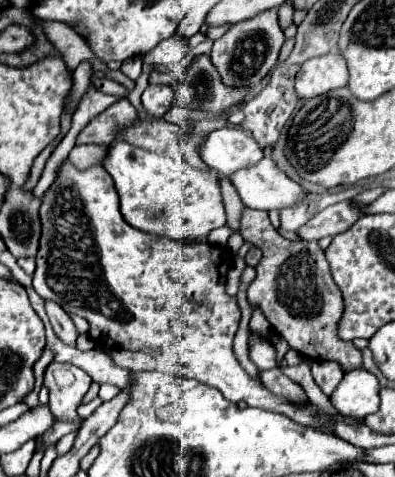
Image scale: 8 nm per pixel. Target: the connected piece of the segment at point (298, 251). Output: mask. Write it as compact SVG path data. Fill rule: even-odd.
M245 207L241 215L239 233L245 241L259 247L263 257L259 261L257 277L247 289L249 303L261 307L271 327L281 333L291 349L311 361L337 361L343 371L361 367L361 351L351 341L337 337L337 323L343 313L343 297L335 285L329 263L317 241L289 241L281 237L269 223L267 211Z

